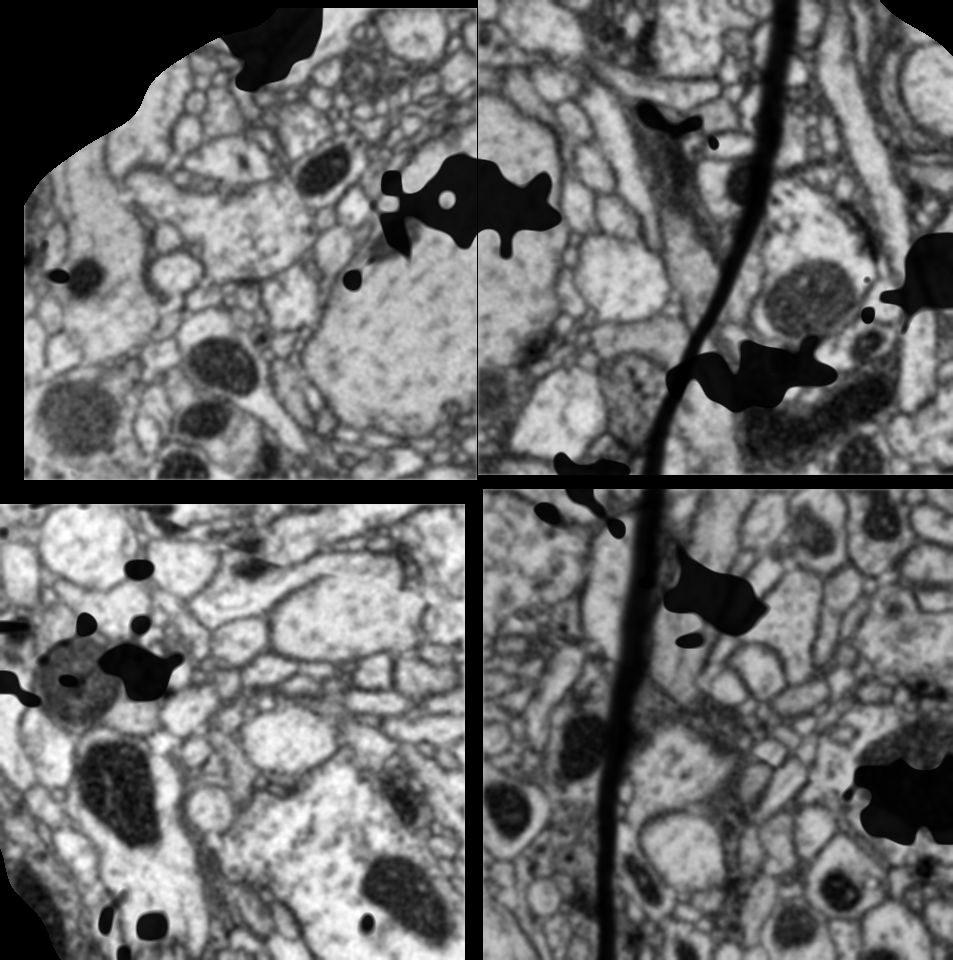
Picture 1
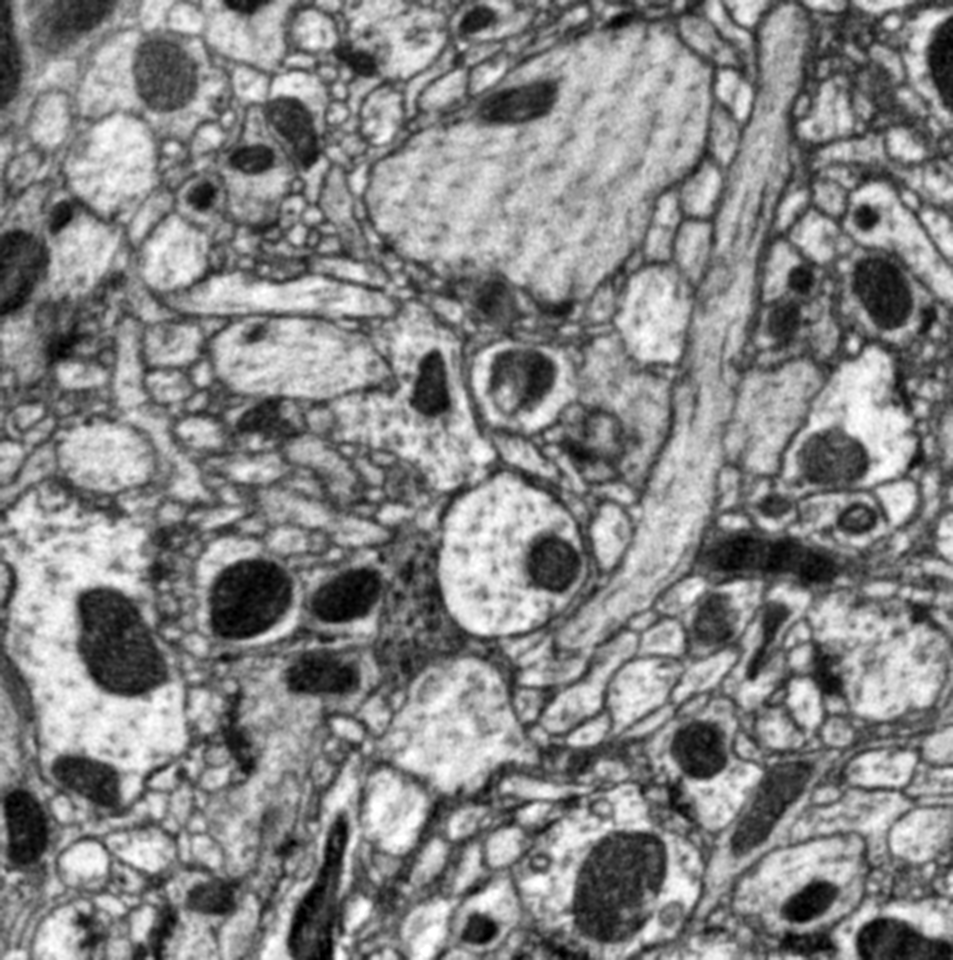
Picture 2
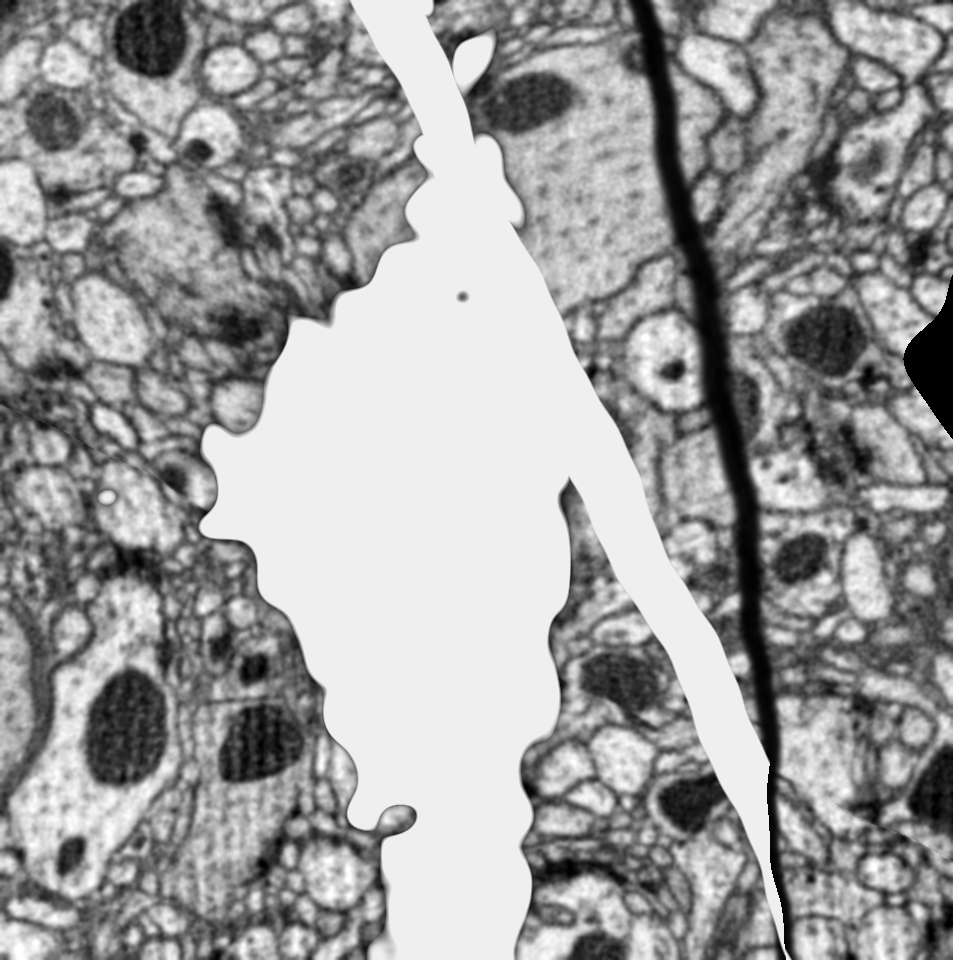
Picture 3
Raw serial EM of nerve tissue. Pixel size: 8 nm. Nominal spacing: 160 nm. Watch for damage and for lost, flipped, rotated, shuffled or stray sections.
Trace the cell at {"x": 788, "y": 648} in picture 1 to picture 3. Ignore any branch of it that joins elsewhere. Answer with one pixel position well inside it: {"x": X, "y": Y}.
{"x": 622, "y": 754}

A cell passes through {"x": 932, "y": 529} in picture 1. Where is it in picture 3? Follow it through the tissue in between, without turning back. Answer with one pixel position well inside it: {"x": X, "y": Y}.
{"x": 800, "y": 837}

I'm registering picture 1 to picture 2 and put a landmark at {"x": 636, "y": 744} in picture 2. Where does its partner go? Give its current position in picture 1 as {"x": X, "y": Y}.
{"x": 838, "y": 658}

